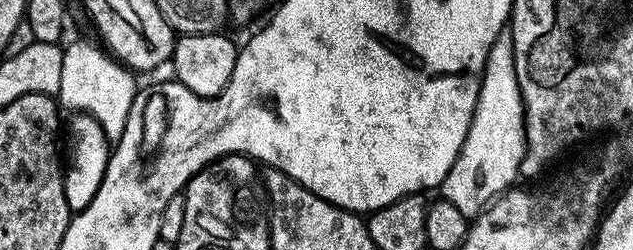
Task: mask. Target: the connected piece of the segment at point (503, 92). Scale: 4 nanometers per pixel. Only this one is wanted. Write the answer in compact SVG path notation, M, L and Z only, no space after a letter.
M502 35L496 40L494 47L490 47L476 110L466 131L462 151L458 159L454 159L446 179L438 187L439 192L444 192L441 193L443 200L454 203L454 207L458 207L458 211L462 211L466 218L479 217L485 207L517 184L516 177L521 176L520 161L527 148L524 100L516 82L512 39L511 36Z

